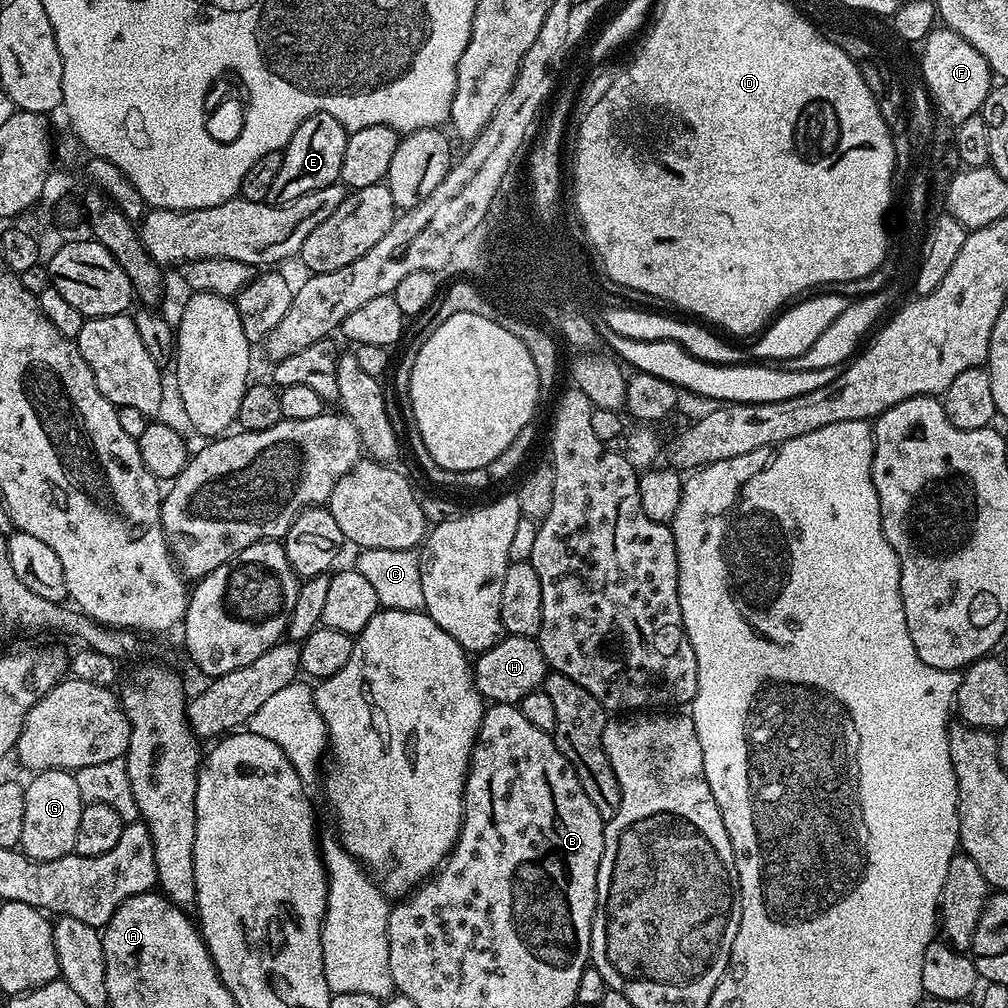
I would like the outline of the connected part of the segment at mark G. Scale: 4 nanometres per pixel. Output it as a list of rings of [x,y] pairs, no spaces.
[[[51,768],[35,773],[31,779],[24,784],[26,815],[22,817],[19,851],[31,860],[42,862],[73,855],[76,851],[74,841],[78,835],[78,822],[82,819],[85,806],[84,799],[78,794],[75,775],[66,768]]]

